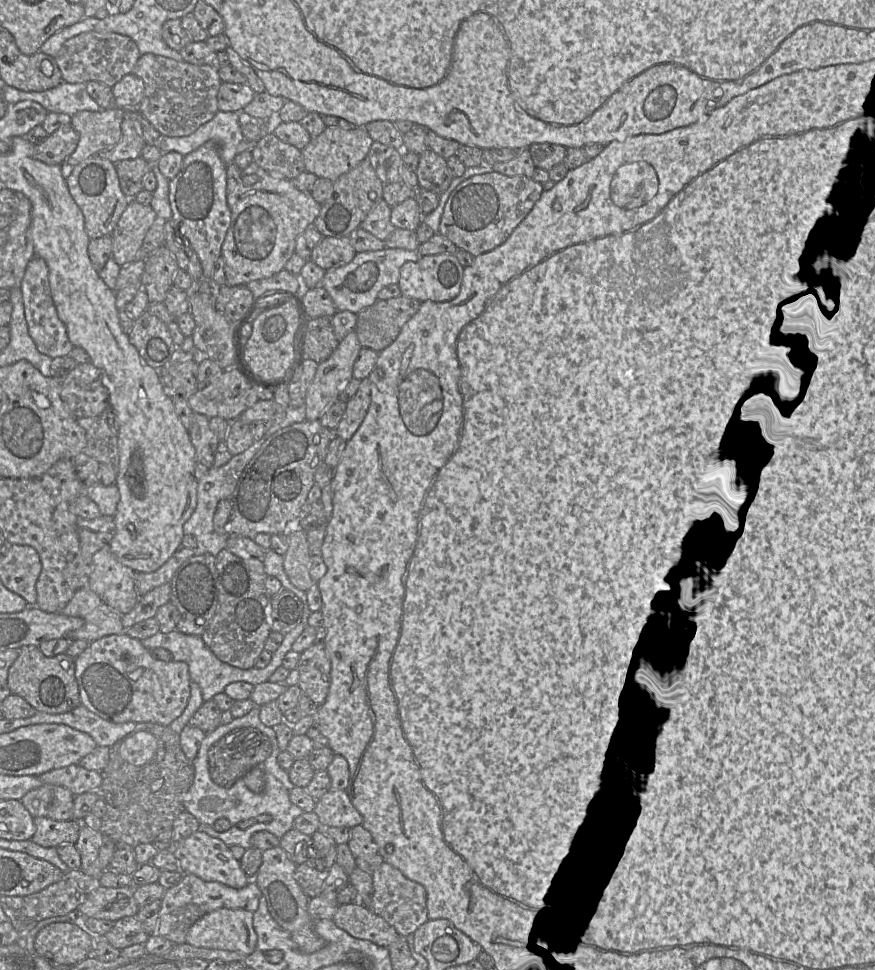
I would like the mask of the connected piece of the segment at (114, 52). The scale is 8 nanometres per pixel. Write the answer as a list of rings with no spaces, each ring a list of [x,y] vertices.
[[[85,32],[68,39],[54,59],[64,82],[96,81],[112,88],[125,75],[133,72],[140,56],[136,43],[128,36],[111,32]]]

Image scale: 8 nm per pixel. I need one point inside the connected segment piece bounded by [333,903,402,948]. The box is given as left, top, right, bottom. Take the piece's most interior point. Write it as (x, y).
(357, 920)

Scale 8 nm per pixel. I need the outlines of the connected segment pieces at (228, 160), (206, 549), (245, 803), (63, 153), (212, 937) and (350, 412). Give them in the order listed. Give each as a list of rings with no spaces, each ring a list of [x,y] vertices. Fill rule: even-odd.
[[[218,111],[207,123],[194,133],[185,137],[168,137],[161,135],[155,146],[163,153],[177,152],[183,156],[195,151],[206,142],[215,142],[219,146],[219,154],[228,167],[234,163],[237,154],[252,152],[257,142],[243,140],[241,133],[240,112]]]
[[[300,406],[297,408],[287,408],[285,411],[284,420],[279,425],[271,425],[265,432],[261,439],[254,441],[253,444],[244,452],[232,456],[232,458],[221,467],[211,467],[205,473],[198,475],[198,488],[197,488],[197,505],[190,516],[190,518],[183,525],[184,534],[193,535],[196,538],[197,546],[195,548],[195,554],[211,554],[217,556],[217,554],[226,548],[228,535],[219,534],[214,530],[213,518],[218,505],[218,502],[222,499],[229,499],[233,494],[238,480],[254,454],[264,444],[264,442],[278,430],[285,428],[293,423],[298,423],[306,420],[305,407]]]
[[[255,707],[246,715],[234,718],[228,724],[221,724],[215,730],[207,733],[202,741],[196,758],[193,760],[195,777],[190,791],[186,795],[185,811],[192,814],[201,825],[203,832],[209,836],[218,838],[223,841],[228,847],[237,845],[244,849],[250,849],[252,845],[252,837],[260,831],[268,831],[281,839],[288,831],[294,828],[294,822],[303,812],[298,806],[291,802],[290,791],[280,782],[273,774],[266,773],[266,787],[262,793],[253,793],[250,791],[243,780],[236,782],[231,788],[223,788],[215,784],[208,771],[208,751],[212,745],[225,734],[238,727],[255,727],[266,735],[272,744],[272,750],[278,746],[276,729],[266,726],[260,720],[260,708]],[[261,814],[271,815],[272,820],[269,823],[258,823],[251,825],[245,830],[238,828],[238,823],[255,819]],[[225,818],[231,823],[231,828],[226,832],[217,832],[213,828],[216,820]]]
[[[70,123],[65,124],[41,143],[33,145],[32,157],[48,165],[62,165],[75,151],[78,142],[77,131]]]
[[[217,909],[197,920],[188,930],[186,943],[202,948],[251,954],[257,945],[253,912]]]
[[[361,380],[354,397],[346,403],[345,413],[334,430],[334,435],[348,441],[363,422],[371,403],[370,380]]]

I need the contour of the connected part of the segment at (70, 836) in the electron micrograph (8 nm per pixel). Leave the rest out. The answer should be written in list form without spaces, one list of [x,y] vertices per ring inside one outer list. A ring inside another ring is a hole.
[[[47,817],[34,818],[36,831],[31,840],[42,847],[75,844],[80,834],[82,821],[76,819],[60,821]]]

